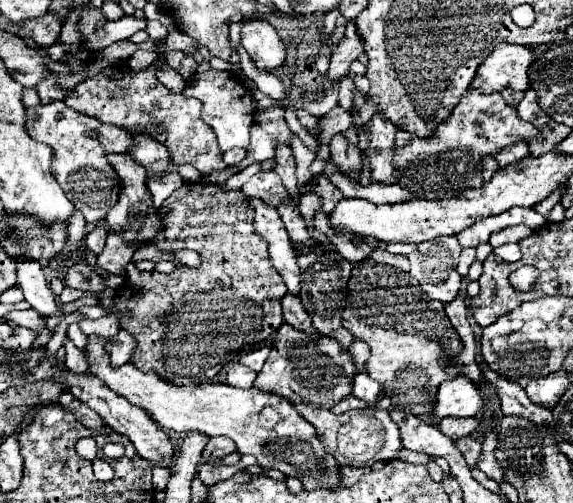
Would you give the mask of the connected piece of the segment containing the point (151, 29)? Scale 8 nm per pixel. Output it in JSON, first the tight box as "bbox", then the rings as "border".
{"bbox":[146,21,168,39],"border":[[[148,21],[148,23],[146,23],[146,31],[148,31],[148,35],[150,35],[152,39],[164,39],[164,37],[168,35],[166,27],[164,27],[162,23],[158,23],[158,21]]]}

